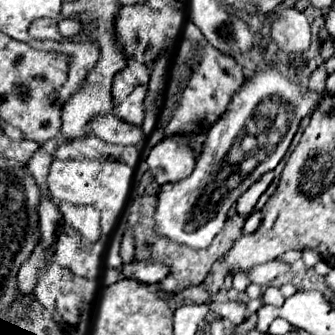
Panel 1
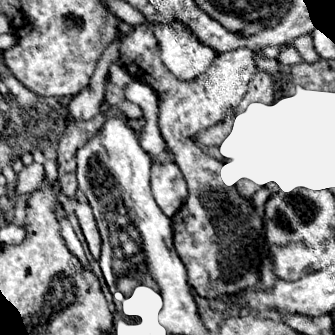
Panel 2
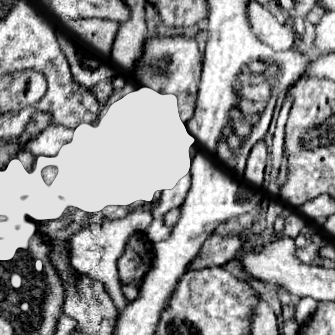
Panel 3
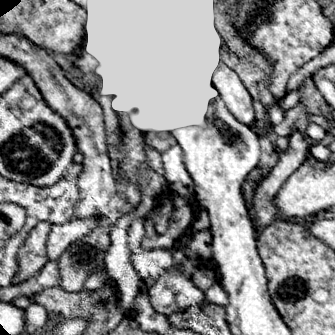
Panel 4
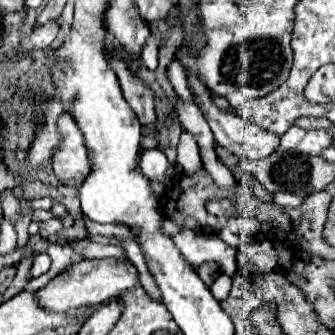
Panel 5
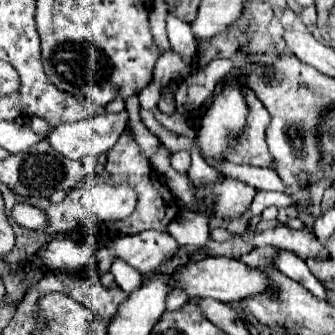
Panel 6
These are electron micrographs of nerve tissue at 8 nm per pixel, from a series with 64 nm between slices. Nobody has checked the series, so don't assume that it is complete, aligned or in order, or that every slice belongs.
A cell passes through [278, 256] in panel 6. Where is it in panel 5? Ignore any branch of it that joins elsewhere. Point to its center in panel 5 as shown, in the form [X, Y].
[41, 264]

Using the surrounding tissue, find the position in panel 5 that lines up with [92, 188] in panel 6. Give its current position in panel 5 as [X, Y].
[242, 188]

